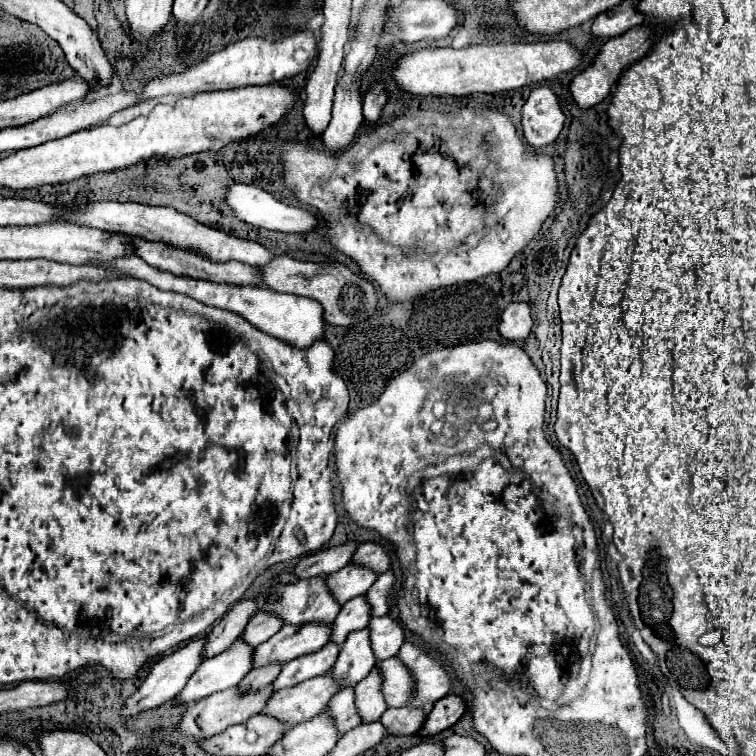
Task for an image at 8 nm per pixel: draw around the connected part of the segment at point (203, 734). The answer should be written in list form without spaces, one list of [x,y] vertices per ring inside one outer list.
[[[272,686],[260,690],[260,692],[252,692],[252,694],[238,694],[238,688],[230,688],[228,692],[218,692],[218,694],[212,694],[200,702],[196,702],[194,706],[186,708],[186,712],[182,714],[182,720],[180,720],[180,734],[182,736],[188,736],[188,738],[194,738],[194,740],[202,740],[202,738],[208,738],[216,732],[222,732],[224,728],[232,726],[232,724],[240,724],[244,720],[248,720],[250,716],[258,714],[268,696],[272,694]]]

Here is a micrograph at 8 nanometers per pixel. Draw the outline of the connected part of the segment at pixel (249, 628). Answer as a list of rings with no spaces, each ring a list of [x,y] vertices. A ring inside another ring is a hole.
[[[262,612],[252,616],[250,622],[246,624],[244,632],[240,634],[242,642],[246,642],[248,646],[256,648],[258,644],[266,642],[270,636],[274,636],[280,630],[280,620],[276,620],[276,616],[264,616]]]

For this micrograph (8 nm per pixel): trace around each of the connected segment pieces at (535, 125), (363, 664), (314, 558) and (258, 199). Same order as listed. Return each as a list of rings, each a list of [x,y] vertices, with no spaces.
[[[538,86],[530,92],[522,108],[522,128],[532,148],[554,142],[564,128],[564,120],[560,100],[548,86]]]
[[[368,628],[360,632],[352,632],[344,642],[336,664],[330,670],[330,676],[342,686],[354,688],[360,680],[364,680],[374,668],[376,658],[372,656],[372,648],[368,644]]]
[[[346,542],[334,548],[318,550],[314,554],[308,554],[300,558],[300,562],[294,568],[294,574],[298,578],[314,578],[314,576],[324,576],[332,574],[348,564],[352,558],[352,552],[358,548],[358,542]]]
[[[232,184],[226,190],[226,204],[232,208],[234,216],[240,218],[246,224],[258,226],[258,228],[266,228],[266,230],[278,230],[278,232],[310,232],[318,226],[316,218],[304,210],[304,208],[296,208],[296,206],[288,206],[278,202],[276,198],[272,198],[272,194],[268,194],[266,190],[252,186],[252,184]]]

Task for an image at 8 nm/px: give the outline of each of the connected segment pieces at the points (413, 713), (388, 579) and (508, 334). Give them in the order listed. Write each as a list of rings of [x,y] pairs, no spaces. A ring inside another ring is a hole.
[[[412,706],[388,708],[380,718],[388,734],[394,734],[394,736],[416,734],[418,728],[424,724],[424,720],[426,720],[426,710],[412,708]]]
[[[388,570],[384,574],[378,574],[376,582],[366,592],[366,600],[370,604],[372,616],[384,616],[390,608],[390,594],[394,586],[394,574]]]
[[[510,302],[504,310],[504,320],[500,322],[500,334],[506,340],[524,340],[532,328],[532,312],[526,302]]]

